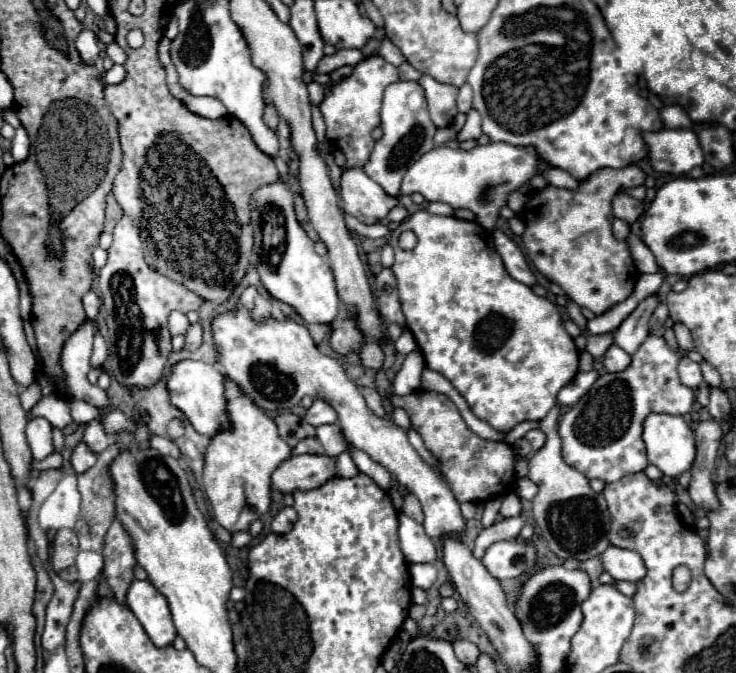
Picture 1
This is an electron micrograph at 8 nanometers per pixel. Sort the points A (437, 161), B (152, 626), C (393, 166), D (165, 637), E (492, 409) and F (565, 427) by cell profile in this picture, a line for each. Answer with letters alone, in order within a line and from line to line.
A
B D
C
E
F

